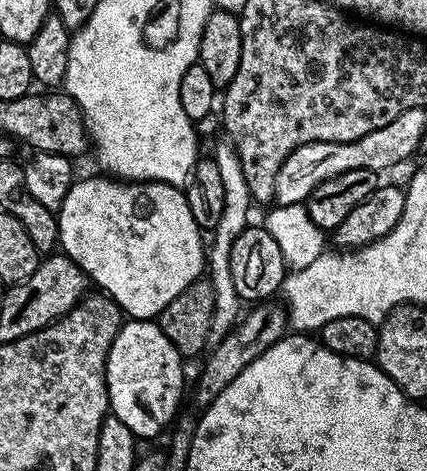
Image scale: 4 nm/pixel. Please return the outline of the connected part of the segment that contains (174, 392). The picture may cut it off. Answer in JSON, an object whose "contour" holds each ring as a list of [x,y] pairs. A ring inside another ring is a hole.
{"contour":[[[128,319],[115,335],[107,355],[107,403],[110,415],[121,418],[136,438],[159,436],[172,427],[183,396],[184,357],[165,338],[158,323]]]}

